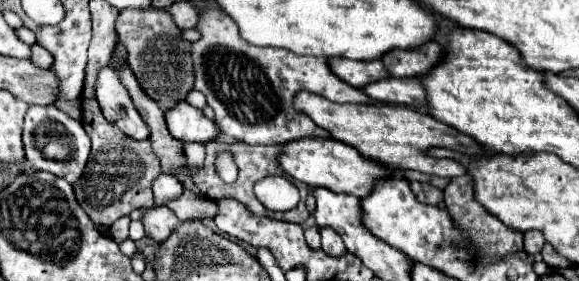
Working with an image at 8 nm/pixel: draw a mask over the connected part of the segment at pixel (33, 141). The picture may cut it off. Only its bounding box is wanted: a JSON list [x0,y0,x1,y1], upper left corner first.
[23,105,91,183]

